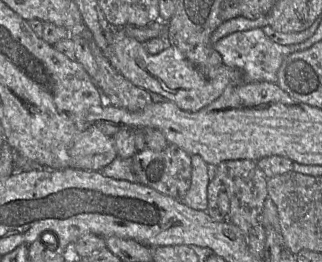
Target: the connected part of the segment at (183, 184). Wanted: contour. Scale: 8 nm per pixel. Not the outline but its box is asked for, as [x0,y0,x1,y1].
[132,144,191,200]

